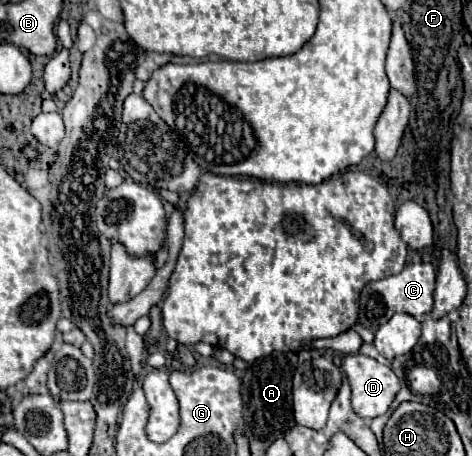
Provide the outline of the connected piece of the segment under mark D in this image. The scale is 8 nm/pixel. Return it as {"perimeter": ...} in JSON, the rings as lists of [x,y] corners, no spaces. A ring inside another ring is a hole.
{"perimeter":[[[360,353],[346,355],[342,359],[342,371],[352,389],[352,409],[362,419],[384,415],[400,391],[400,381],[394,371],[372,357]]]}

